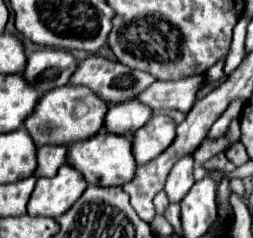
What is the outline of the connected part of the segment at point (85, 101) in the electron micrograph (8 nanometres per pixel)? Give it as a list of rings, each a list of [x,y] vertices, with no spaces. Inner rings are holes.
[[[68,84],[68,86],[54,88],[52,92],[42,94],[40,104],[36,104],[36,112],[28,116],[24,126],[36,146],[44,146],[44,144],[68,146],[72,142],[94,136],[104,126],[106,110],[108,110],[108,104],[102,102],[98,96],[94,96],[88,88]]]

